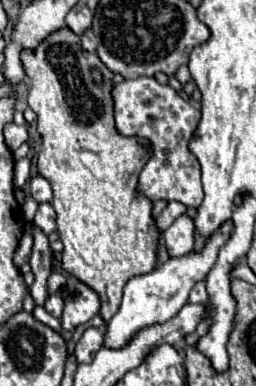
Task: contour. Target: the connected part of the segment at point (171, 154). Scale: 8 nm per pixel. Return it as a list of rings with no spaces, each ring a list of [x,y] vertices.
[[[154,77],[126,79],[114,85],[112,97],[118,131],[146,139],[152,145],[152,159],[142,169],[138,181],[140,193],[150,201],[166,199],[180,201],[186,207],[200,207],[200,199],[204,199],[200,191],[200,163],[196,163],[196,157],[188,151],[200,123],[200,109],[184,101],[170,85],[160,85]]]

